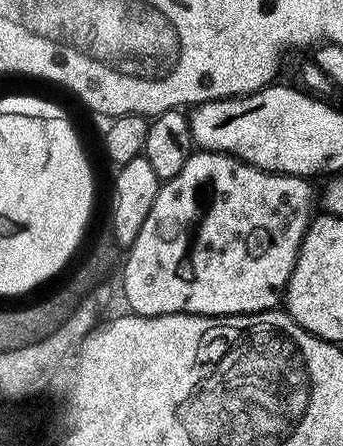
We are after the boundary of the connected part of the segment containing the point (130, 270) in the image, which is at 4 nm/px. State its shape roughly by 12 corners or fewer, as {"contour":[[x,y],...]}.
{"contour":[[192,151],[126,249],[136,316],[280,307],[301,176]]}

